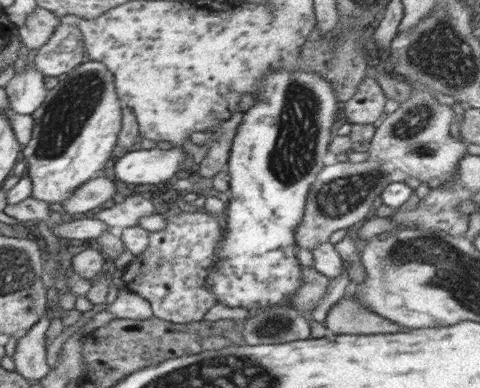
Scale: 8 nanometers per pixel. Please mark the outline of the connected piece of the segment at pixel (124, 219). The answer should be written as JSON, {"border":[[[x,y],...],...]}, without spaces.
{"border":[[[131,194],[122,203],[102,209],[92,215],[93,218],[105,223],[113,231],[122,231],[125,228],[140,226],[139,218],[145,215],[155,215],[162,210],[156,210],[153,203],[142,194]]]}

